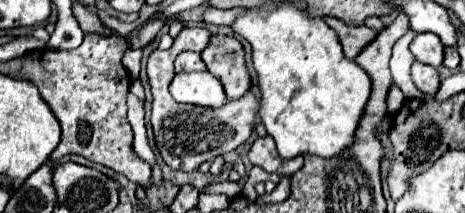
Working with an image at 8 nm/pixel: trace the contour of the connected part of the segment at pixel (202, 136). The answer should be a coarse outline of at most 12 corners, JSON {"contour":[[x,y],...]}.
{"contour":[[183,26],[147,60],[151,124],[165,164],[193,172],[251,136],[253,92],[219,110],[179,104],[179,52],[203,52],[209,30]]}

